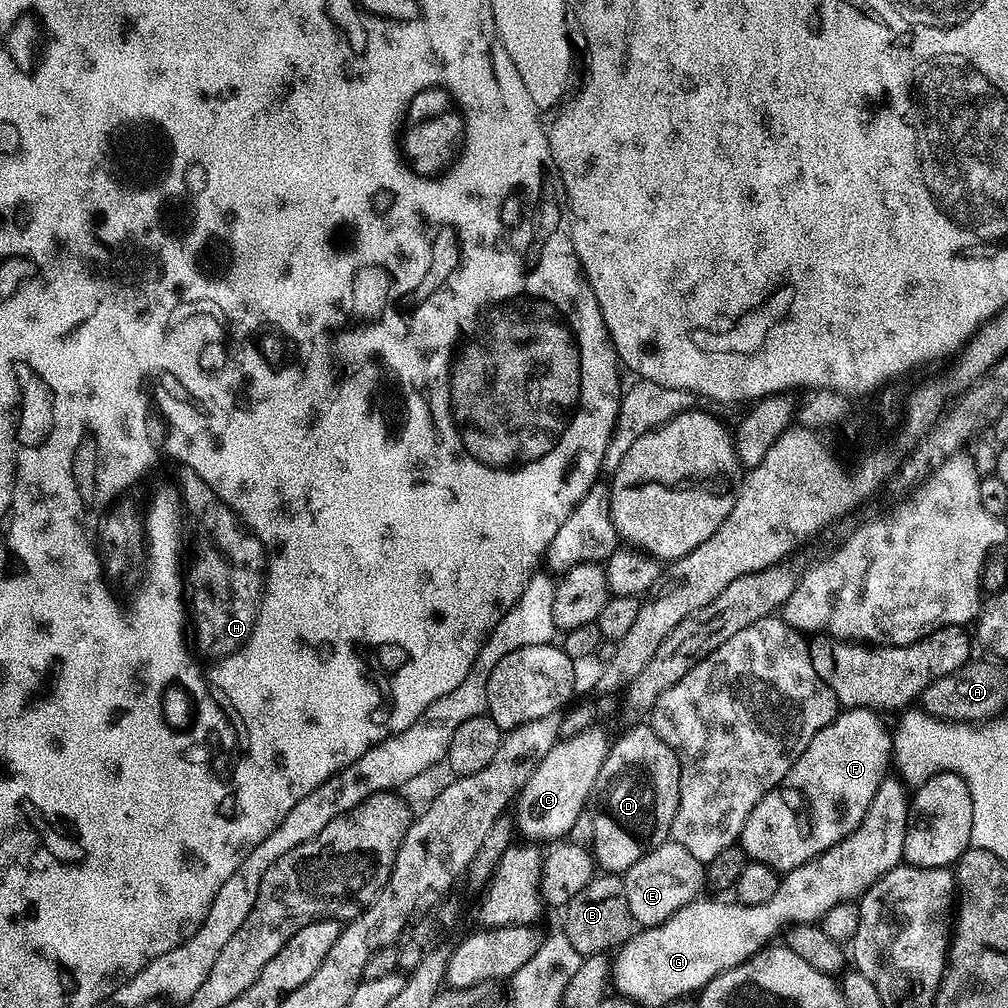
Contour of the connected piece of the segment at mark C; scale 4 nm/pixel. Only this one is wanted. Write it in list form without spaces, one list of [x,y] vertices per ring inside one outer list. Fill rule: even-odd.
[[[593,726],[582,734],[557,740],[550,754],[546,754],[546,758],[538,762],[534,774],[530,774],[526,786],[514,801],[515,827],[520,836],[528,839],[525,841],[559,841],[567,837],[570,826],[574,826],[574,818],[585,815],[594,778],[598,778],[598,770],[602,770],[602,762],[606,762],[610,747],[610,740],[598,729]]]

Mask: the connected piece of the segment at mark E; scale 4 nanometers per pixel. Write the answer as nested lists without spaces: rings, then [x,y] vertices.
[[[665,842],[652,848],[622,879],[626,886],[626,902],[630,902],[630,914],[634,914],[637,925],[651,926],[666,922],[675,912],[682,910],[690,901],[701,895],[700,887],[705,887],[705,865],[700,863],[690,850],[674,842]]]

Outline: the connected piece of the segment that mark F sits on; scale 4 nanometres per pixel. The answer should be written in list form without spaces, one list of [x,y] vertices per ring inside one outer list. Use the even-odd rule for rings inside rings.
[[[850,708],[841,711],[831,724],[827,724],[822,730],[818,730],[818,734],[814,734],[814,742],[810,742],[810,746],[806,746],[806,750],[802,750],[798,762],[794,762],[794,766],[788,771],[780,787],[766,793],[758,802],[758,806],[754,806],[754,810],[750,810],[750,818],[746,818],[746,826],[742,830],[738,841],[739,847],[743,848],[749,861],[770,866],[773,870],[781,874],[789,872],[806,862],[810,862],[815,856],[822,855],[826,850],[830,850],[830,846],[842,842],[864,821],[866,814],[870,810],[870,802],[874,802],[874,794],[878,794],[880,784],[889,775],[890,765],[893,763],[892,732],[890,731],[889,725],[887,728],[879,718],[881,719],[875,711],[866,708]]]

